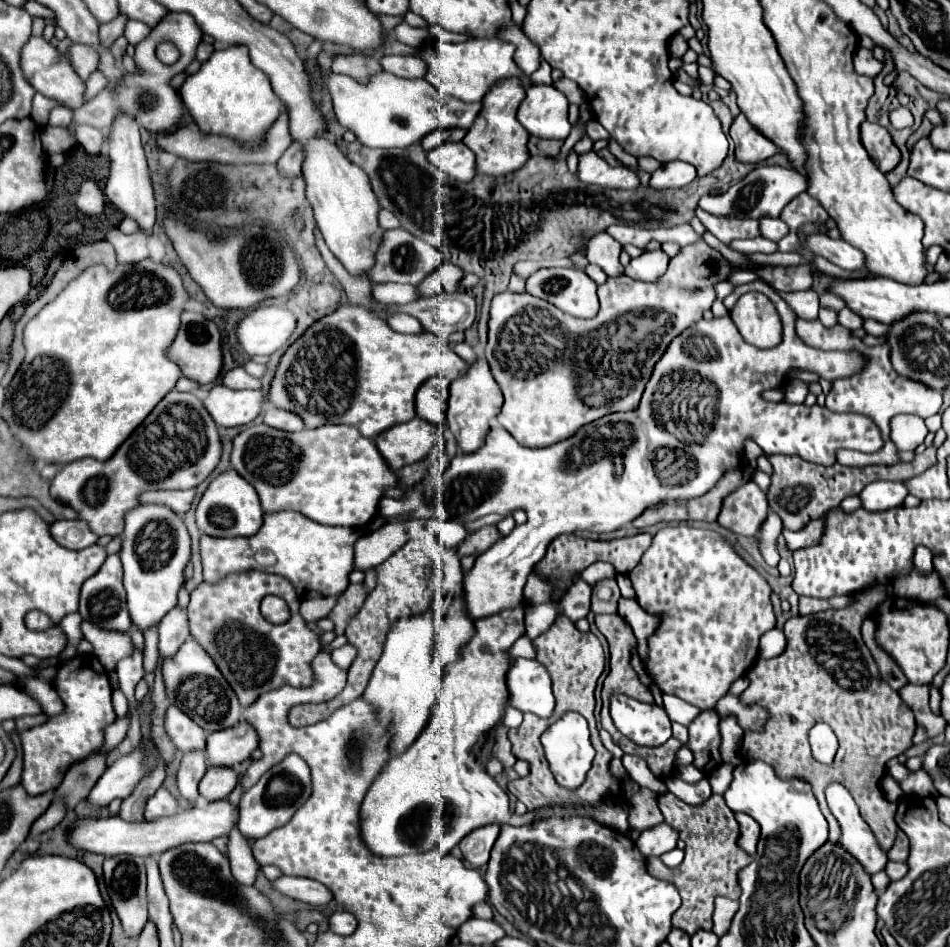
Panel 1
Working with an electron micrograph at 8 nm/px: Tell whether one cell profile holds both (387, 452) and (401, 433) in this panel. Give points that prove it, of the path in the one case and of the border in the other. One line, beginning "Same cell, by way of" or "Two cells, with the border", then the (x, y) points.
Same cell, by way of (397, 445)

